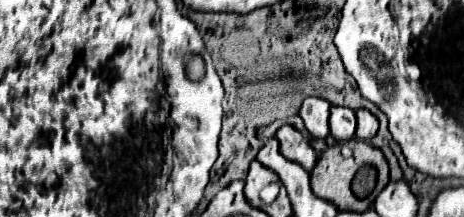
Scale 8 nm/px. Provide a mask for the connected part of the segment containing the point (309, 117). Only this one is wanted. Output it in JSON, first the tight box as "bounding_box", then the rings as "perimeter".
{"bounding_box":[299,98,329,138],"perimeter":[[[305,98],[299,116],[313,138],[329,136],[329,102],[325,98]]]}

